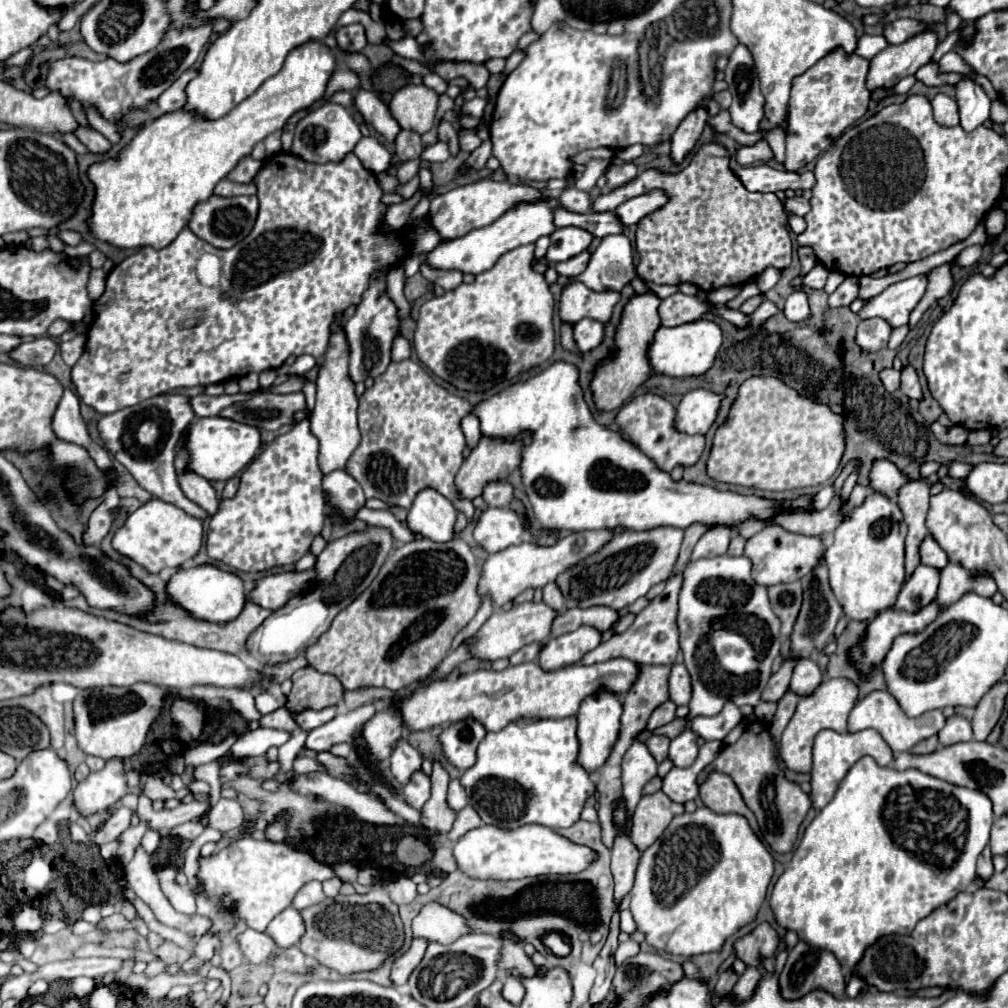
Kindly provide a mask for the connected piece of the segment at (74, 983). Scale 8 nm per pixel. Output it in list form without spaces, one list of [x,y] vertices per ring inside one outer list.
[[[77,977],[70,982],[71,992],[78,998],[86,997],[91,994],[91,981],[87,982],[86,977]]]

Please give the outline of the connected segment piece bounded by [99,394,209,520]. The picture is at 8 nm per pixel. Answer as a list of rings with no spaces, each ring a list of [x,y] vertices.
[[[161,394],[149,398],[137,406],[107,414],[99,420],[99,432],[107,442],[113,456],[131,472],[131,476],[153,496],[179,506],[187,514],[205,520],[209,514],[199,506],[193,504],[177,484],[177,470],[175,470],[175,448],[179,444],[181,432],[195,420],[195,412],[191,408],[191,398],[185,394]]]

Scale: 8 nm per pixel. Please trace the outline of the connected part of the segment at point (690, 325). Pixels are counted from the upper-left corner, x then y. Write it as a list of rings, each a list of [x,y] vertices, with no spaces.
[[[695,320],[695,322],[687,322],[681,326],[659,326],[657,332],[653,334],[653,340],[649,342],[649,364],[653,368],[653,372],[657,374],[665,374],[665,376],[701,376],[705,374],[715,356],[717,350],[721,346],[721,328],[711,322],[711,320]]]

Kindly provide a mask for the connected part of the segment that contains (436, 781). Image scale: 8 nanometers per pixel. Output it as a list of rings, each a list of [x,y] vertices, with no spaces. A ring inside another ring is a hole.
[[[433,760],[433,774],[431,774],[431,798],[421,808],[421,824],[427,830],[435,832],[449,832],[453,828],[457,812],[447,804],[447,784],[449,772],[441,766],[441,762]]]

